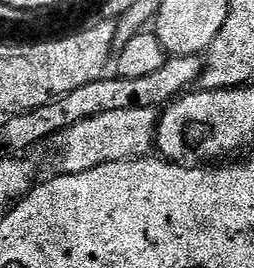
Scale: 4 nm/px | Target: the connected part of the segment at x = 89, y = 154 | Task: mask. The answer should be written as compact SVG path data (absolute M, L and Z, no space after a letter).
M136 108L110 110L107 114L81 120L59 137L61 153L57 156L57 164L61 168L58 169L64 174L79 174L83 170L103 166L107 162L137 160L140 156L148 156L155 148L158 119L158 109Z

